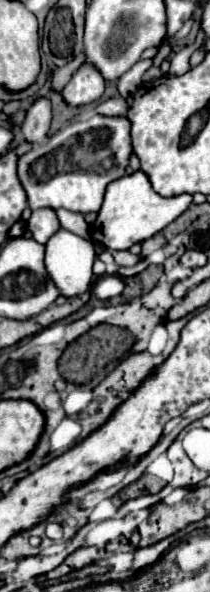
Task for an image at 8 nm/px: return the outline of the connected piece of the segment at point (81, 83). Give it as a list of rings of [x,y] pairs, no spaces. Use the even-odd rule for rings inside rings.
[[[83,64],[73,74],[69,84],[63,88],[61,96],[69,106],[85,106],[99,100],[103,90],[105,90],[105,80],[99,74],[99,70],[89,64]]]

